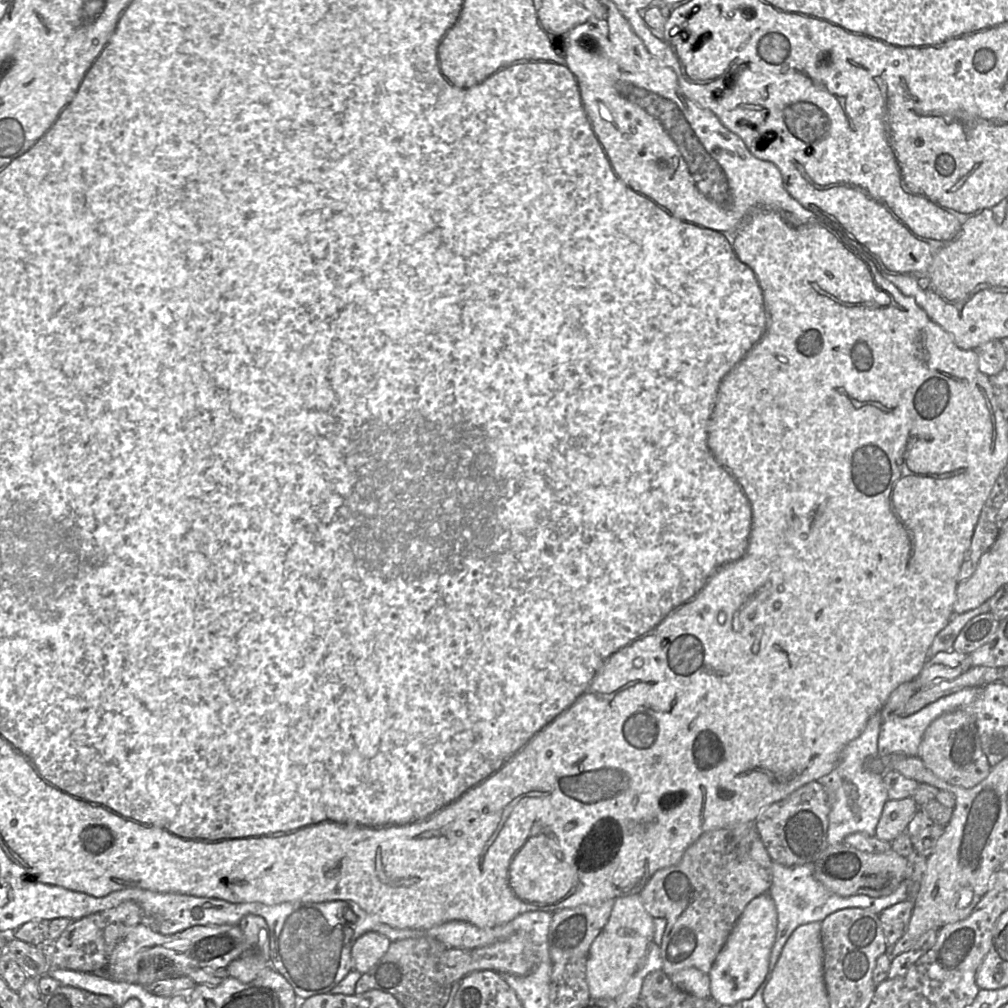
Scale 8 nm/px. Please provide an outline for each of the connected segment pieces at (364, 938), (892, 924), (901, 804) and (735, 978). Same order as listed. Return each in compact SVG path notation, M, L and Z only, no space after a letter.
M367 932L357 939L352 947L354 970L361 975L371 970L385 955L391 941L376 932Z
M905 900L886 908L879 914L886 942L889 947L906 933L914 908L914 901Z
M911 797L887 800L876 827L875 837L891 843L906 831L909 822L918 811L918 807Z
M769 893L762 894L747 904L708 973L711 998L719 1006L732 1006L750 999L758 990L768 972L777 924L776 906Z

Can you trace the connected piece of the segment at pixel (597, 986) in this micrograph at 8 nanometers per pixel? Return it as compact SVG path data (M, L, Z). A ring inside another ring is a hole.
M639 894L615 900L608 922L590 946L586 980L590 998L615 999L643 964L654 937L653 917L644 909Z

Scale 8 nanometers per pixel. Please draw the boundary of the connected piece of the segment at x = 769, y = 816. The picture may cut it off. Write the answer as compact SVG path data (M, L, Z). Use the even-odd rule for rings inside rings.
M813 781L766 807L754 825L774 863L787 867L804 865L814 863L828 846L830 810L830 800L824 787L818 781Z

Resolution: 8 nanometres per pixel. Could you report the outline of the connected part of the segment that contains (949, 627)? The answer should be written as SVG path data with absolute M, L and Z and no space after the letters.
M1002 587L998 589L991 598L977 608L962 614L954 614L948 624L935 636L930 648L928 649L928 659L934 657L939 652L954 650L953 644L967 622L980 614L989 612L1004 594L1005 587Z

